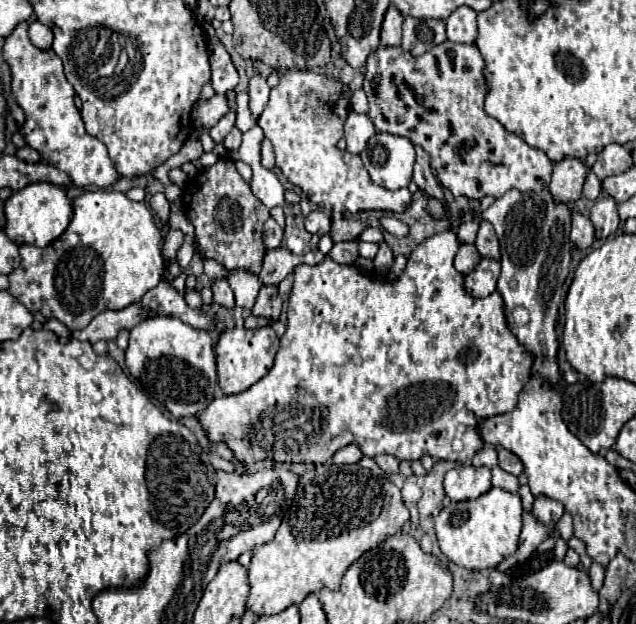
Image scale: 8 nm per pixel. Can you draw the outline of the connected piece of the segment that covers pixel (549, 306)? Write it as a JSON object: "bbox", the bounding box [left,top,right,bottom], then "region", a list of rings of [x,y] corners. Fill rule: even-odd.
{"bbox":[482,187,572,385],"region":[[[548,187],[536,193],[520,193],[518,189],[510,189],[482,211],[482,219],[494,225],[500,239],[502,273],[498,279],[498,291],[506,305],[508,325],[516,339],[530,353],[534,353],[536,361],[532,373],[544,377],[546,381],[552,381],[550,385],[554,385],[560,375],[556,363],[558,339],[554,333],[554,325],[558,317],[558,305],[562,301],[562,283],[570,269],[572,209],[566,203],[556,203]],[[516,307],[524,307],[530,313],[530,321],[526,325],[514,323],[512,311]]]}

